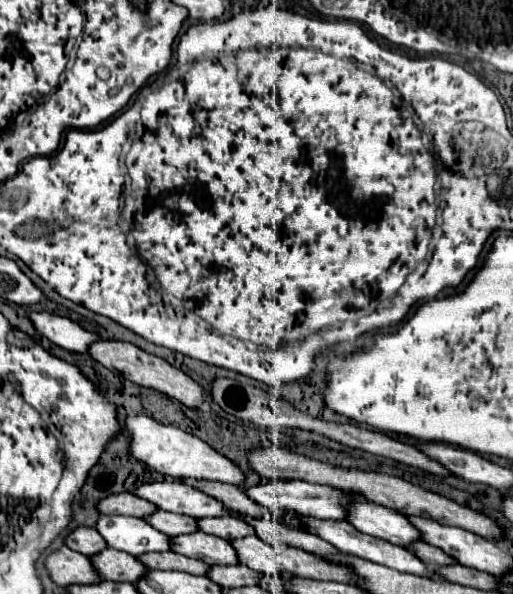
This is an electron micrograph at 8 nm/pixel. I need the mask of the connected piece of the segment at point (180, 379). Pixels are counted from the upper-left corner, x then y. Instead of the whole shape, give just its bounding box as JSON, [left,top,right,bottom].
[89,340,207,408]

